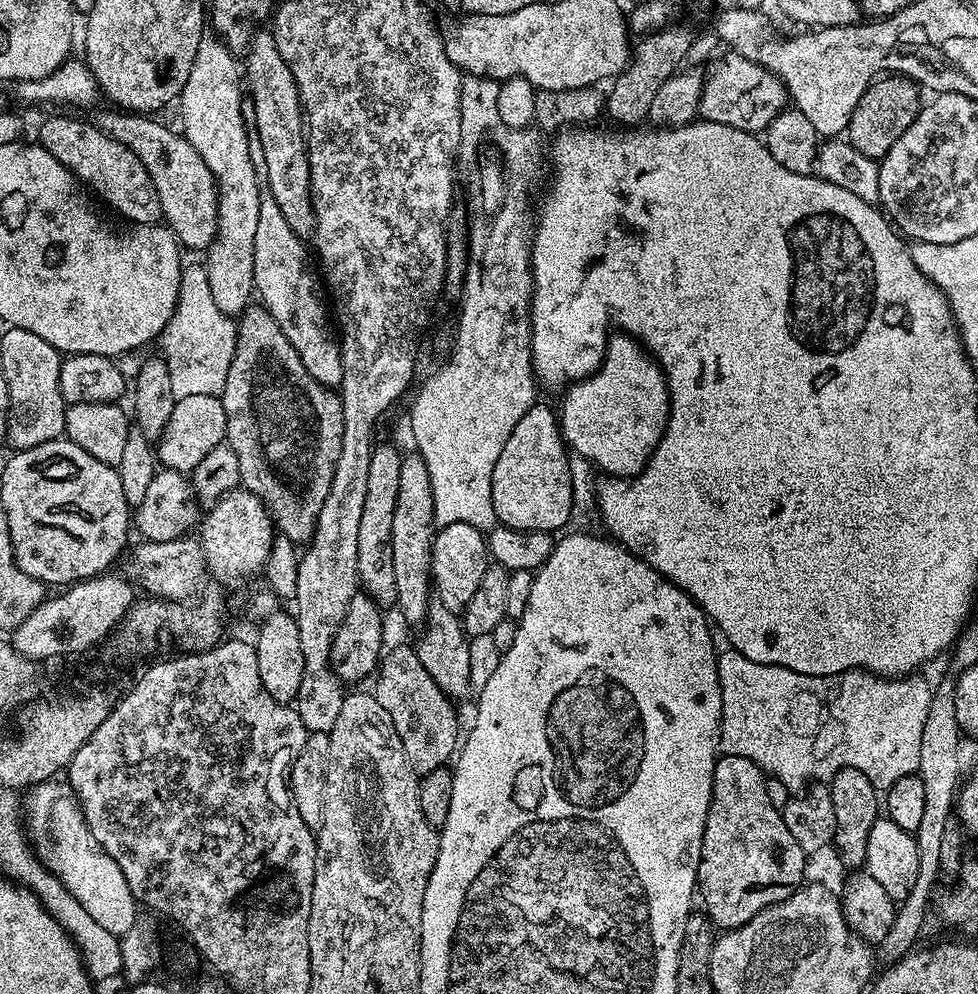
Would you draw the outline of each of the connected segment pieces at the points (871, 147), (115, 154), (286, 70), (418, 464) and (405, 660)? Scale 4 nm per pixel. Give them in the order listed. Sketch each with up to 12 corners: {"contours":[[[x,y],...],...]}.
{"contours":[[[873,81],[859,99],[847,143],[883,159],[922,107],[916,81]],[[72,116],[38,143],[133,224],[161,219],[138,154]],[[271,31],[243,61],[266,191],[315,237],[308,134]],[[402,459],[395,607],[425,623],[438,528],[426,462]],[[415,647],[390,648],[374,695],[417,777],[445,767],[457,705]]]}

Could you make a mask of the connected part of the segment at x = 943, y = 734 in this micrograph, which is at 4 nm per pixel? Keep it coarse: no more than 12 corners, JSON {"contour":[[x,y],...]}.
{"contour":[[956,676],[935,685],[918,775],[918,879],[878,946],[913,951],[941,877],[942,834],[962,782]]}

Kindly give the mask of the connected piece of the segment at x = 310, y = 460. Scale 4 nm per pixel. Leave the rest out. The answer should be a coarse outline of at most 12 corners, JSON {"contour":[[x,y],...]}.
{"contour":[[263,306],[219,397],[241,485],[307,545],[342,402]]}

